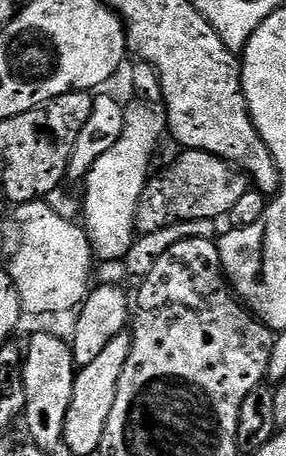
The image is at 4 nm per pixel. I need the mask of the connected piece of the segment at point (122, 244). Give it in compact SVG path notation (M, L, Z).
M140 99L124 105L124 125L121 137L93 164L83 179L85 196L81 200L81 222L88 236L94 259L124 261L136 239L135 218L137 202L147 185L151 158L155 148L168 131L167 109Z

